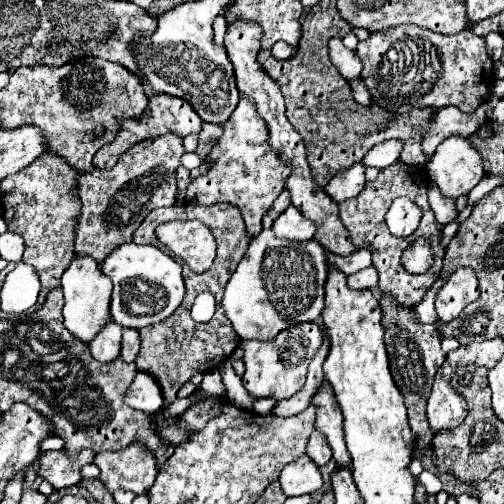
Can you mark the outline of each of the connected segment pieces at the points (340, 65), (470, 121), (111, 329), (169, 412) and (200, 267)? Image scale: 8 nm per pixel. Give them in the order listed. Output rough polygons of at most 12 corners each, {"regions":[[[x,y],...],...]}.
{"regions":[[[332,38],[330,60],[346,80],[362,72],[362,62],[340,38]],[[498,96],[488,100],[472,116],[456,106],[438,108],[422,148],[432,156],[448,136],[470,136],[492,120]],[[108,322],[90,342],[98,362],[120,358],[122,326]],[[194,398],[176,400],[164,416],[178,416],[194,404]],[[166,222],[156,236],[196,273],[216,258],[202,222]]]}

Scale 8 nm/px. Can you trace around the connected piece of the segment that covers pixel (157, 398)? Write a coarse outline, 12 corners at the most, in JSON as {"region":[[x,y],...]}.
{"region":[[138,372],[126,404],[146,414],[160,410],[162,390],[150,374]]}

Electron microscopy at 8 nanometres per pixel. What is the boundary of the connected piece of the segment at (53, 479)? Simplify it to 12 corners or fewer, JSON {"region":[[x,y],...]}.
{"region":[[92,450],[44,452],[38,474],[56,490],[78,486]]}

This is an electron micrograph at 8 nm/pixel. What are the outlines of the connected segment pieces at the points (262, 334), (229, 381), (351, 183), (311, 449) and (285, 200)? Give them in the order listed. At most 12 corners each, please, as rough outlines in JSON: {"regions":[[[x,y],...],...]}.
{"regions":[[[252,238],[220,304],[242,340],[320,318],[326,250]],[[230,359],[218,370],[227,389],[227,400],[252,410],[255,398],[248,394]],[[364,164],[338,172],[324,192],[344,202],[362,192]],[[318,430],[308,440],[306,454],[324,466],[332,458],[326,436]],[[284,190],[264,214],[262,226],[272,222],[290,206],[290,192]]]}

